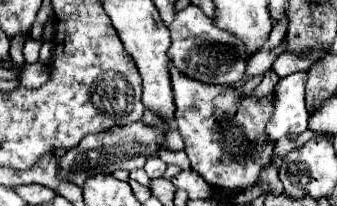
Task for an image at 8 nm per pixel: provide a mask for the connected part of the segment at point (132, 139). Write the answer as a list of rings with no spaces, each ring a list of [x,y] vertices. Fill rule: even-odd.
[[[135,122],[129,126],[115,126],[115,128],[109,128],[107,132],[85,136],[77,148],[71,148],[61,158],[61,168],[59,168],[57,176],[61,180],[83,186],[83,182],[89,176],[95,176],[99,172],[115,172],[117,168],[131,172],[133,168],[143,168],[145,160],[151,156],[157,156],[159,150],[163,148],[165,132],[167,132],[167,126],[155,128],[155,126],[147,126],[143,122]]]

